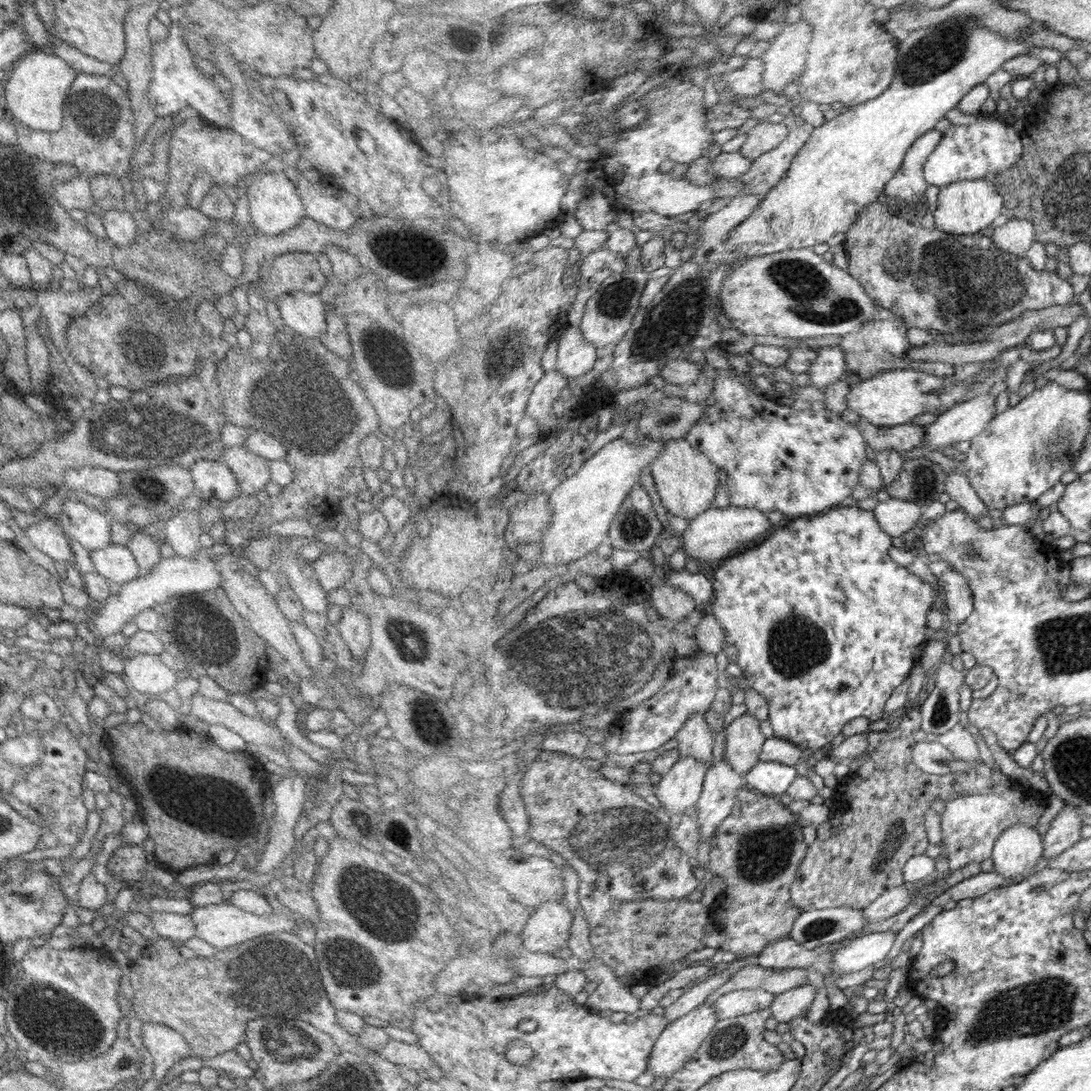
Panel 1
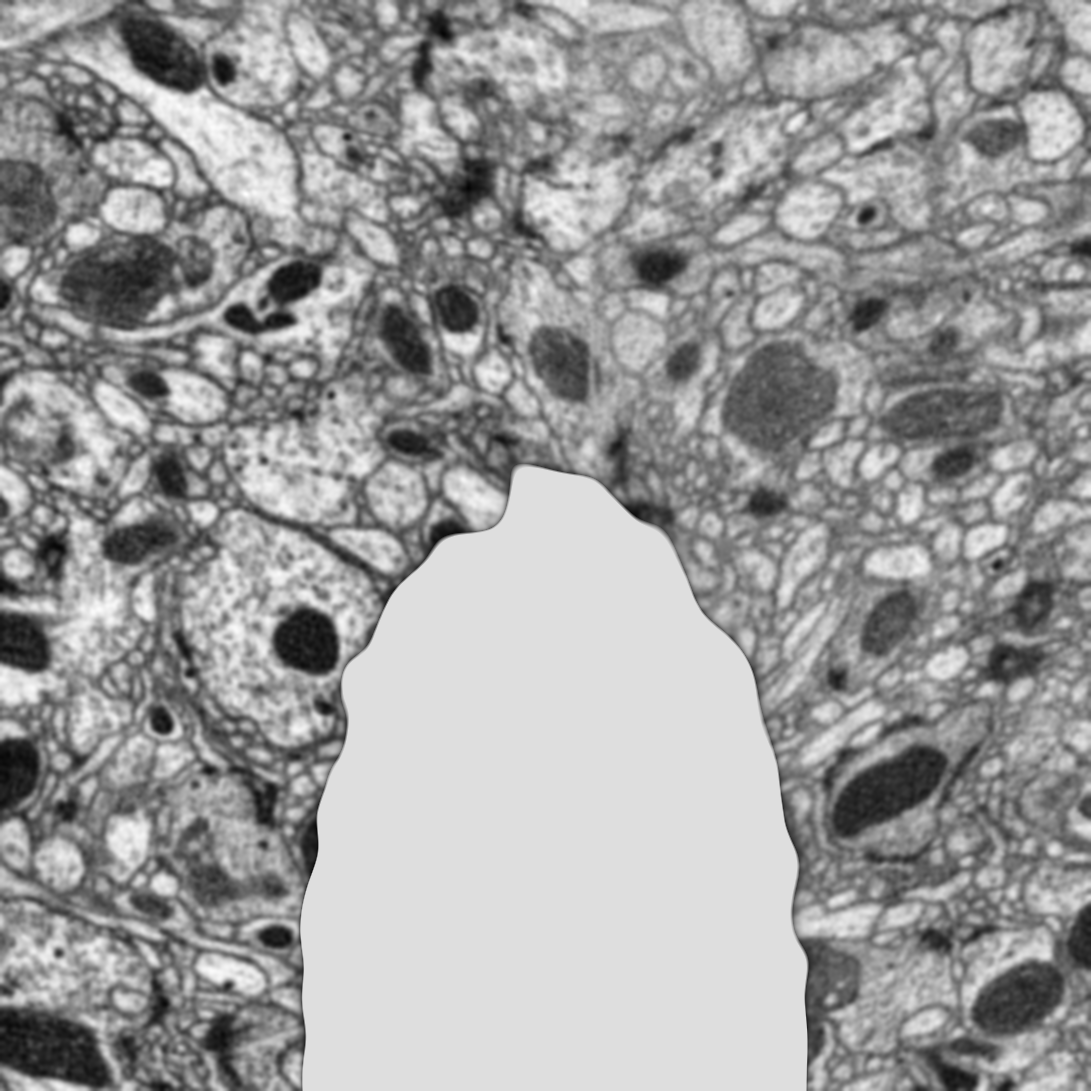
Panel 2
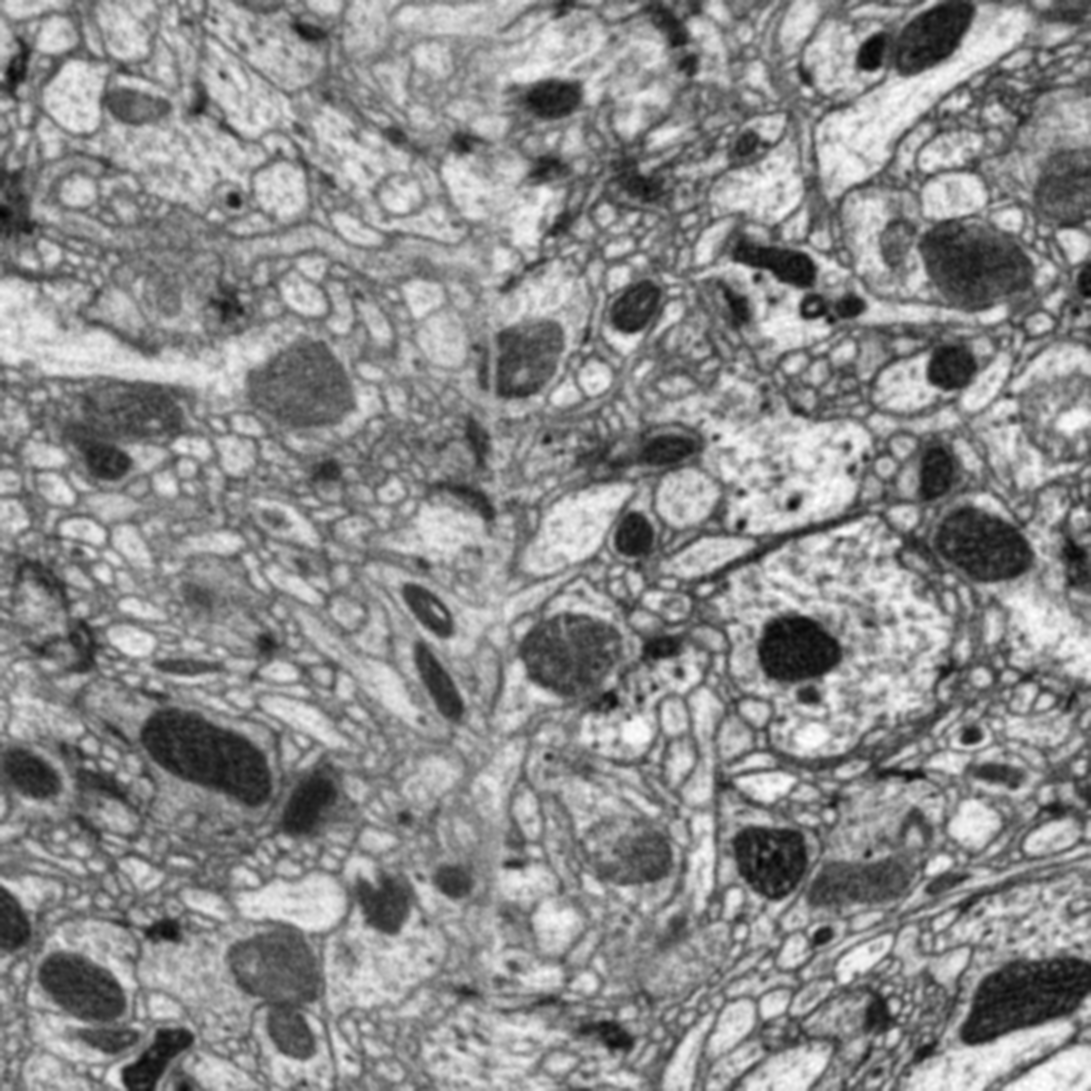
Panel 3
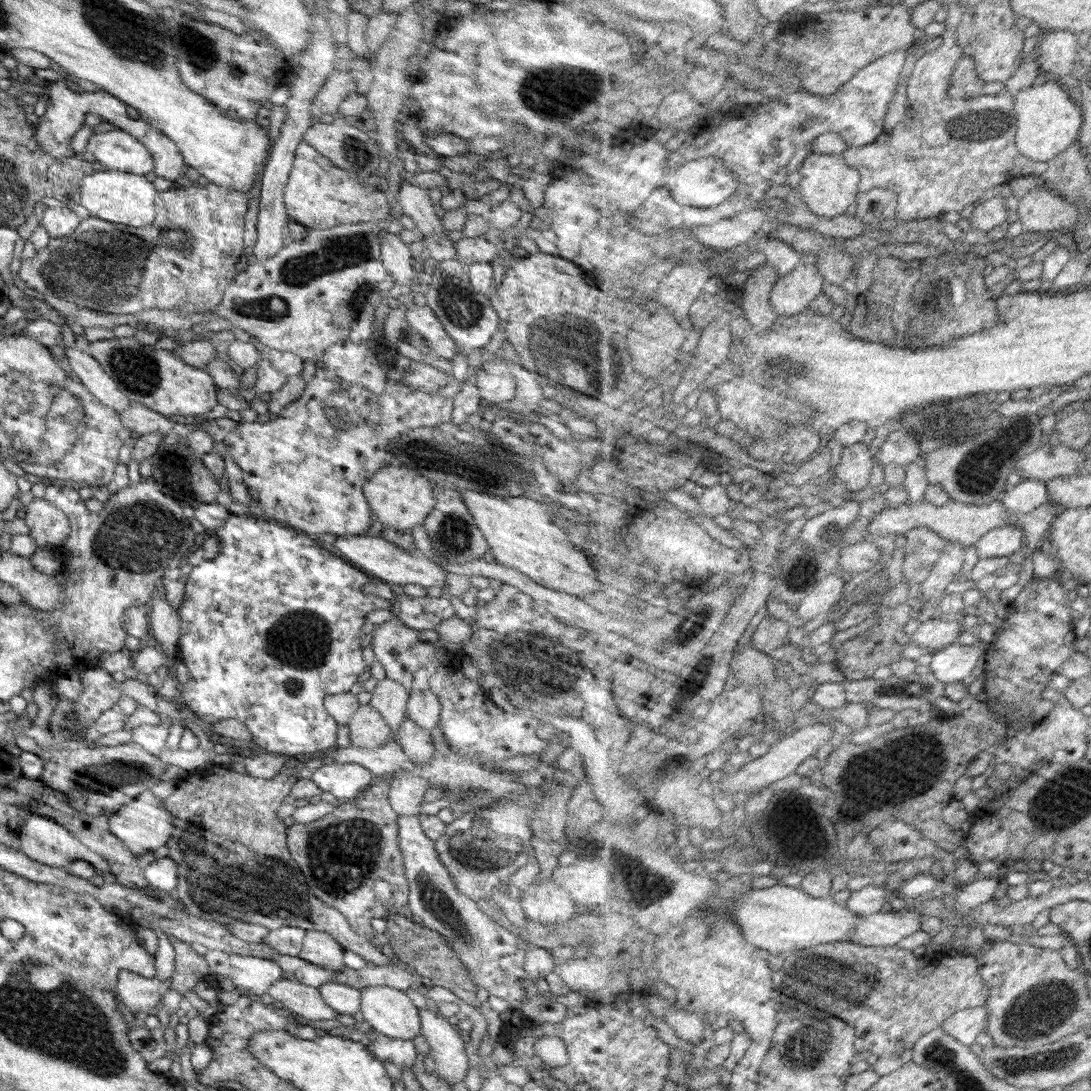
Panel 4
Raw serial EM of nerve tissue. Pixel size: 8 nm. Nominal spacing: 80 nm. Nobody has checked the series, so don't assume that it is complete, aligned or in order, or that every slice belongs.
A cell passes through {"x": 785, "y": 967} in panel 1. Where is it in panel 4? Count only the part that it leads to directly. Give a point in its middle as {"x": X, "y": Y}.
{"x": 318, "y": 949}

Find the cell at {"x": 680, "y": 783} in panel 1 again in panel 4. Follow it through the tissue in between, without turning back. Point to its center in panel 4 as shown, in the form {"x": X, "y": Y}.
{"x": 416, "y": 745}

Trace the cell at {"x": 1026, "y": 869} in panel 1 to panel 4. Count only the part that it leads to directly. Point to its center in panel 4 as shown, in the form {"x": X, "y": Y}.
{"x": 46, "y": 843}

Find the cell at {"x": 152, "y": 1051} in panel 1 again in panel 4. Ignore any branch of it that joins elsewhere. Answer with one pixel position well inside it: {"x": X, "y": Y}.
{"x": 965, "y": 1026}

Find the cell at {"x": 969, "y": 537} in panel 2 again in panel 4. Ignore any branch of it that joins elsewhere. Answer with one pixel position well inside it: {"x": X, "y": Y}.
{"x": 1000, "y": 543}

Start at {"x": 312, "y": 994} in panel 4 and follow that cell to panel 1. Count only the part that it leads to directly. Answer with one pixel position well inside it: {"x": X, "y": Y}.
{"x": 786, "y": 1008}

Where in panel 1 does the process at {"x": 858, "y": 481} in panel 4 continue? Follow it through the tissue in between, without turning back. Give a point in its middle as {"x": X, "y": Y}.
{"x": 250, "y": 470}

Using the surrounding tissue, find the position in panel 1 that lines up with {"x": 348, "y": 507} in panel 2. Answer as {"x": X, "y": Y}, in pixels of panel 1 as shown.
{"x": 733, "y": 490}

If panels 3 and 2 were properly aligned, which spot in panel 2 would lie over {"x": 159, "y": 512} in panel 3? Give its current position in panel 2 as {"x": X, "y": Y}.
{"x": 919, "y": 521}

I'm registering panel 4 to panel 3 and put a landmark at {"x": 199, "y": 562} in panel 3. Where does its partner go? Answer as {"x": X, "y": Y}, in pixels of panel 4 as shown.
{"x": 886, "y": 580}

